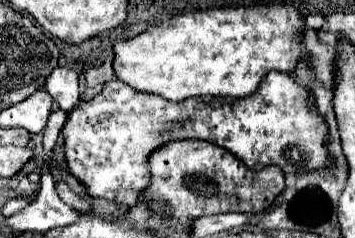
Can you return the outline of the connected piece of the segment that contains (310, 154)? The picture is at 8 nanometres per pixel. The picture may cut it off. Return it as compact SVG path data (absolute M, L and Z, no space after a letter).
M268 72L258 86L258 92L244 98L186 98L182 102L170 102L156 94L144 94L120 80L110 80L104 88L86 102L80 102L68 116L68 122L62 130L64 134L64 154L68 160L70 174L86 186L90 196L106 198L118 202L126 208L138 204L140 194L150 186L150 170L148 158L150 152L160 148L162 144L174 140L206 140L214 142L226 150L230 150L236 158L240 158L248 168L262 170L270 164L280 166L288 172L310 172L322 166L330 166L332 160L324 146L324 136L328 134L328 124L322 114L312 112L306 104L306 90L298 86L288 74Z

